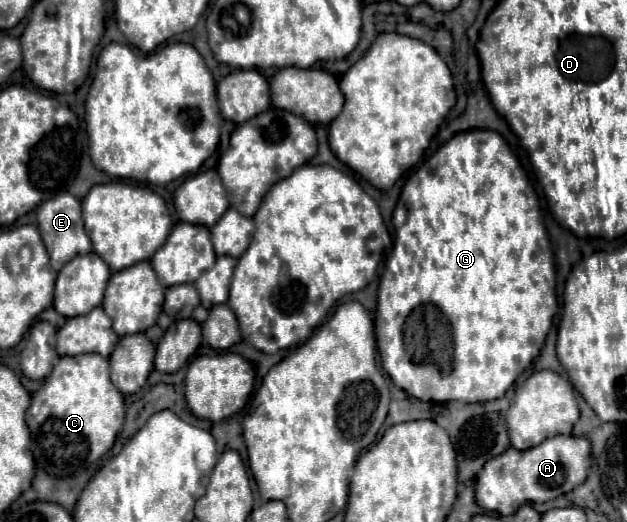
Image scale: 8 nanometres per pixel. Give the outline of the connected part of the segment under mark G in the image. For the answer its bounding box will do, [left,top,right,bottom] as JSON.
[374,129,558,403]

